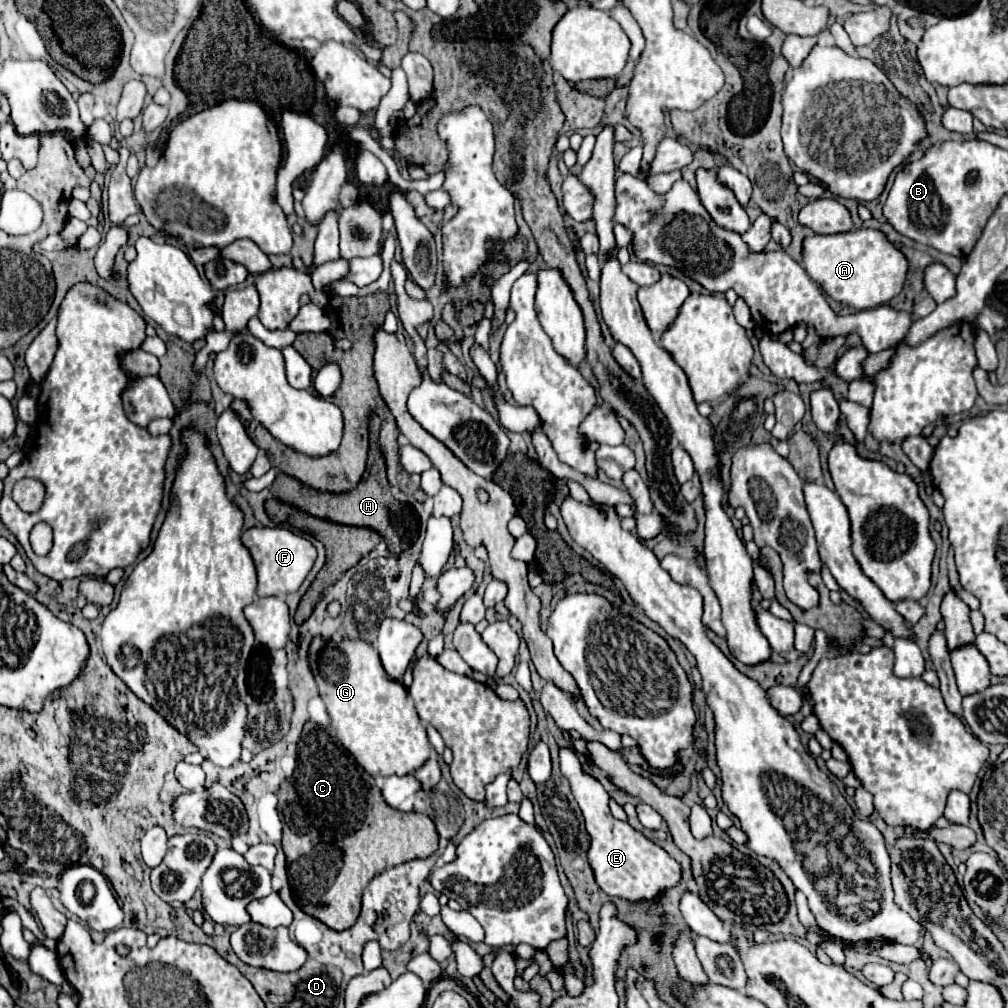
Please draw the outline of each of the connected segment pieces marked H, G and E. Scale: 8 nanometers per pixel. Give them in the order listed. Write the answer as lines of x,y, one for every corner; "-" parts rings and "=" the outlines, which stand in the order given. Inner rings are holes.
376,413
370,415
370,461
366,467
366,473
362,477
362,481
358,483
358,487
350,493
320,493
314,491
306,485
302,485
300,481
296,481
294,477
286,475
286,473
278,473
274,483
272,483
272,495
284,503
290,503
314,517
320,519
328,519
332,523
340,523
340,525
352,525
352,527
368,527
374,529
376,533
382,535
382,539
388,545
390,553
400,553
408,547
414,545
414,541
418,539
418,531
420,531
420,519
416,515
416,511
410,505
402,505
398,503
390,493
388,493
388,483
386,483
386,465
384,465
384,457
380,457
380,447
378,447
378,431
380,431
380,417
=
314,639
310,647
310,669
318,683
320,697
328,709
330,723
336,729
338,741
344,749
364,767
372,777
388,777
388,775
410,775
424,761
430,759
430,741
424,725
414,709
414,701
410,699
406,687
398,681
392,681
376,653
376,649
366,641
342,641
340,645
332,645
330,641
=
570,747
560,749
560,769
562,775
570,781
572,795
584,813
586,831
592,837
588,859
594,869
596,883
604,893
608,893
610,897
624,897
628,901
654,899
658,893
680,881
680,865
664,849
632,829
626,821
612,817
608,807
610,795
600,785
600,781
582,771
582,763
576,751
572,751

